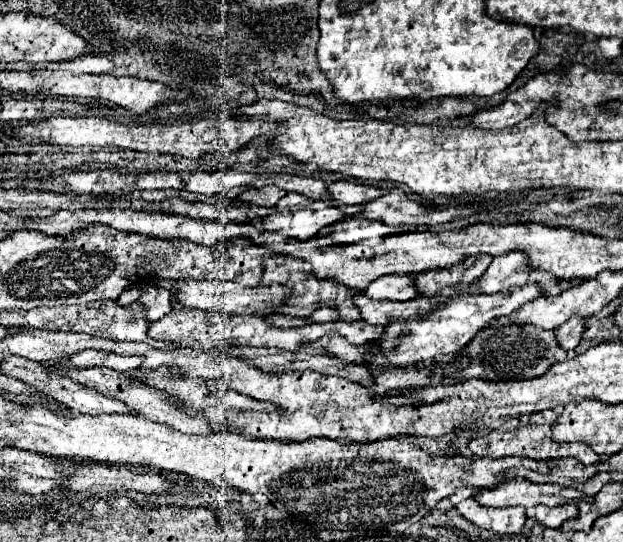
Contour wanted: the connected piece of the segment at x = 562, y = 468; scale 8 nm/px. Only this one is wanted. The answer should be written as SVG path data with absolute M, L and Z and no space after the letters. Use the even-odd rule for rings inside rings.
M565 458L565 460L545 460L547 464L553 464L553 472L549 476L541 476L537 472L525 472L521 470L519 476L531 482L557 482L561 486L571 484L571 480L575 482L585 482L587 478L593 476L593 472L599 472L599 466L585 466L579 464L579 460L575 458Z

